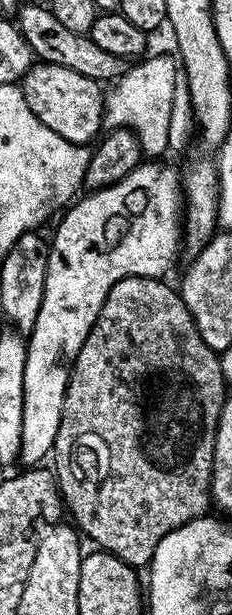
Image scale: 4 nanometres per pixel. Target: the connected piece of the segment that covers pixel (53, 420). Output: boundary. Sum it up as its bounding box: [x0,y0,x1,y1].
[19,163,185,466]

